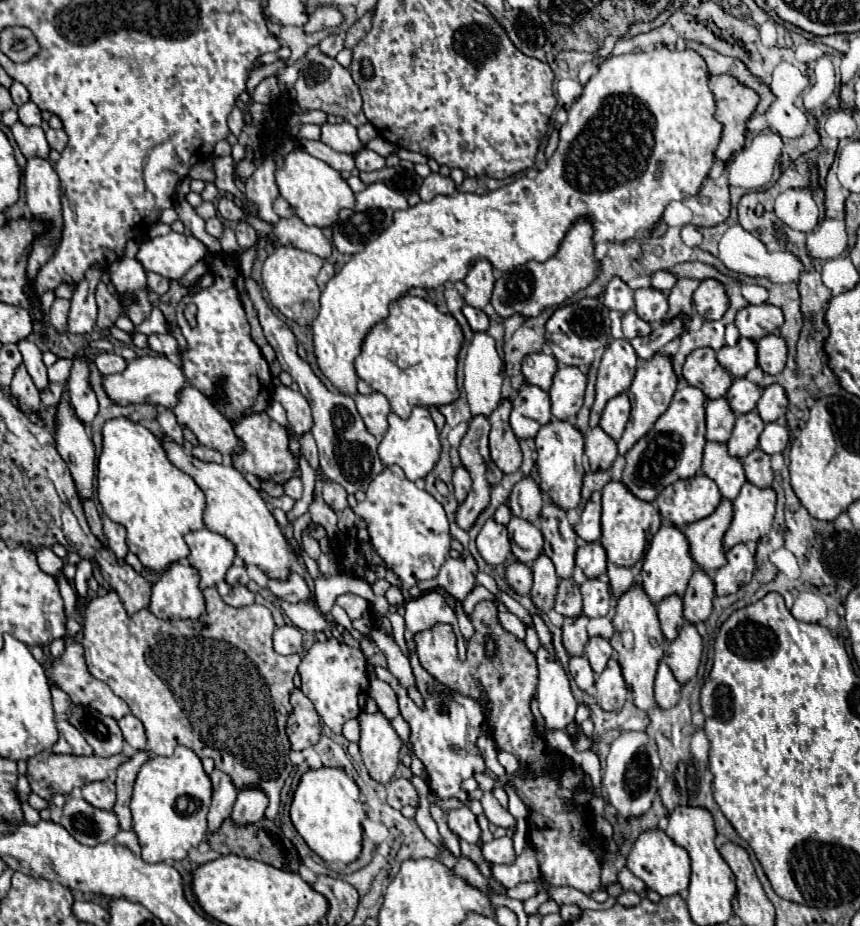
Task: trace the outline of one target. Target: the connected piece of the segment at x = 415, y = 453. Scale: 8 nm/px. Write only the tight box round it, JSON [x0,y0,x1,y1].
[378,407,440,481]

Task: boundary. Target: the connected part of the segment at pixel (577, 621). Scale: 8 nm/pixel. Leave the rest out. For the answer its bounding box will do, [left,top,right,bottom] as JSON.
[562,615,588,655]

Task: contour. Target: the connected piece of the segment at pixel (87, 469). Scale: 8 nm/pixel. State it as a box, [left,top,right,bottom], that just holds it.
[54,393,94,501]

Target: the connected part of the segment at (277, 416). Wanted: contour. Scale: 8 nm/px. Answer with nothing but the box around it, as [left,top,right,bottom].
[266,401,288,425]

